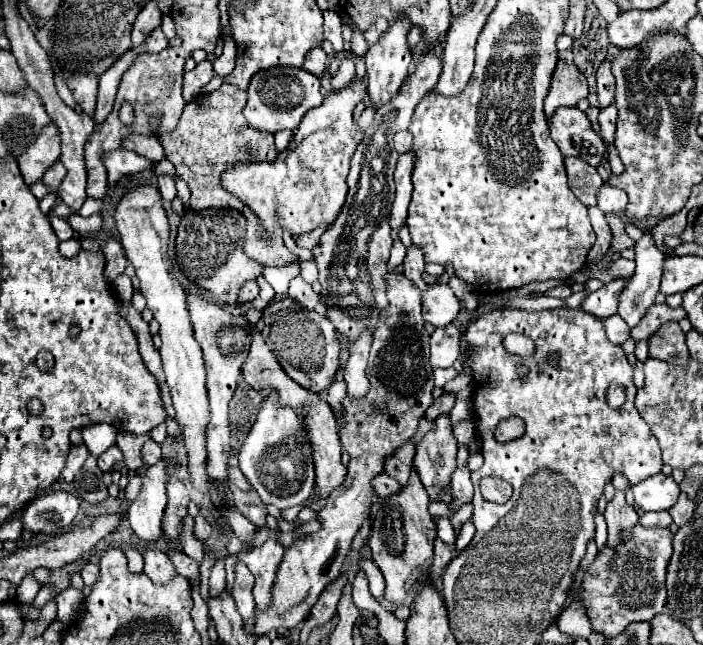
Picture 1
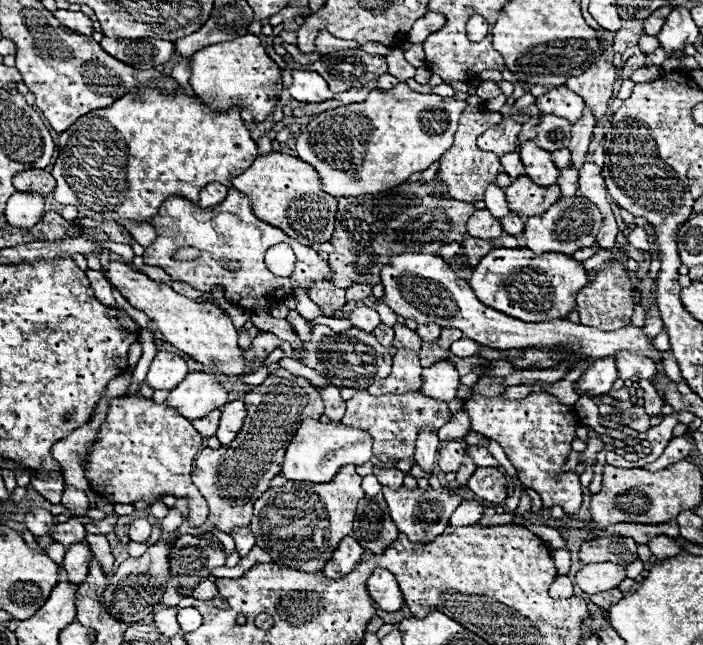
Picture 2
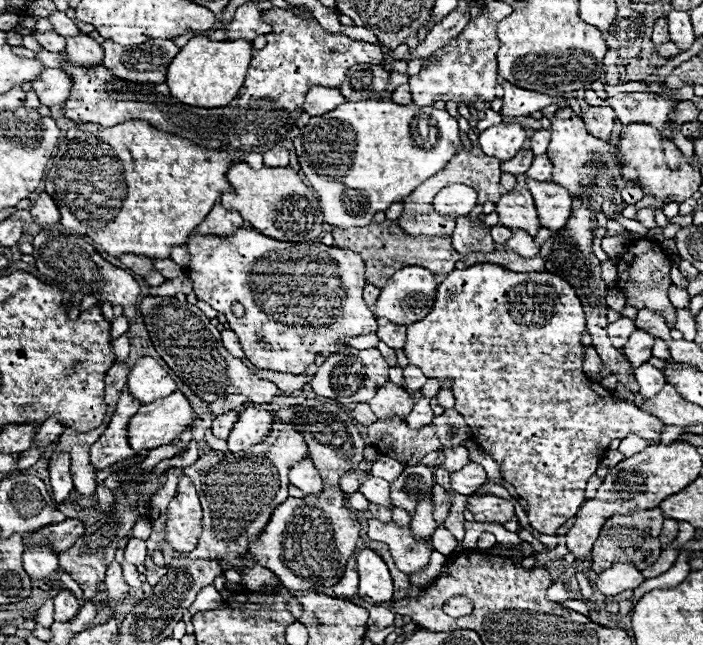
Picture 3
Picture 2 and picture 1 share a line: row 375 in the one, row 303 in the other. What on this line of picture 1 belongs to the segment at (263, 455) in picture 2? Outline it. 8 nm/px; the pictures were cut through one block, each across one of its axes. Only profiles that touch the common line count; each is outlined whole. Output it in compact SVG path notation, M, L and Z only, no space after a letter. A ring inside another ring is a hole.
M276 296L264 310L264 322L266 326L262 334L284 372L306 390L324 394L332 386L334 376L340 368L338 336L328 318L320 316L314 310L306 310L302 306L292 304L288 296Z

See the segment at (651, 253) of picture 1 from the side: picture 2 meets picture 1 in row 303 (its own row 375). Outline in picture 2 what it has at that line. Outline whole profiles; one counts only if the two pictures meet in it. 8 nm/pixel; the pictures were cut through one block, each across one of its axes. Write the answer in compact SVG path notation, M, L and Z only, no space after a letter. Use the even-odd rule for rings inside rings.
M628 352L616 354L616 368L622 380L652 380L656 374L656 364L646 356L632 356Z

